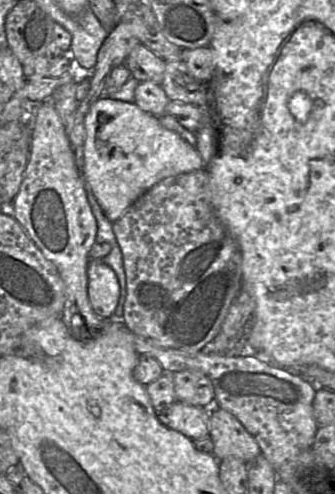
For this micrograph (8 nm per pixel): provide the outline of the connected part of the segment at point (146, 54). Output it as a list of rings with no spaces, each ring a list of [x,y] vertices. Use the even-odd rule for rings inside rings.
[[[139,42],[130,50],[125,64],[131,76],[140,82],[153,81],[161,85],[166,61],[142,43]]]

